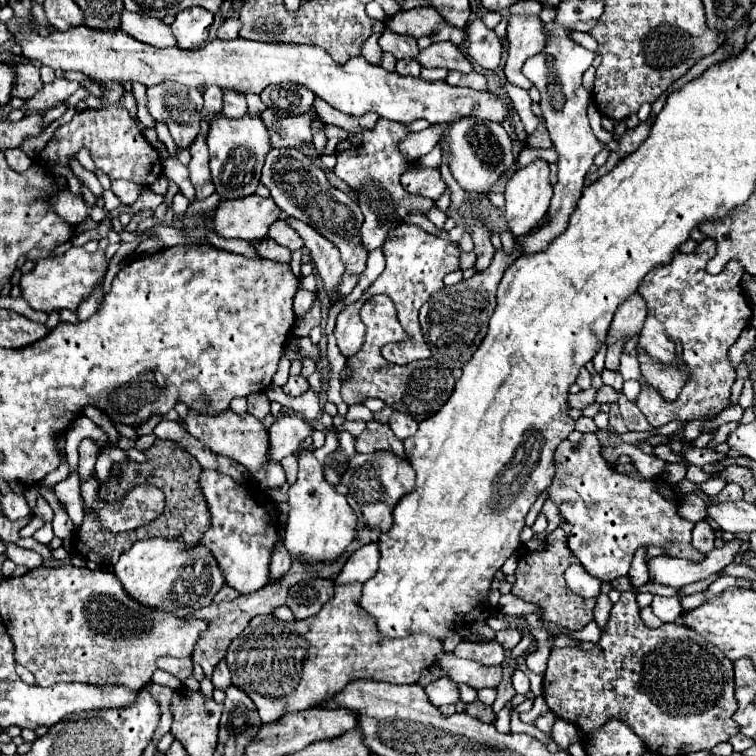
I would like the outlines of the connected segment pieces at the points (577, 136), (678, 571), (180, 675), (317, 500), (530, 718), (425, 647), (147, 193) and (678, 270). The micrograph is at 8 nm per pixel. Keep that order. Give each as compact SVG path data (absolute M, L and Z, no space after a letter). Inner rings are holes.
M543 5L543 11L541 11L539 17L545 23L545 31L553 31L553 43L549 43L549 47L545 47L545 51L541 55L535 55L533 59L527 59L527 63L523 65L523 75L541 93L541 101L539 101L541 113L543 113L541 117L543 117L543 123L549 131L549 137L553 141L553 149L559 155L559 159L557 159L559 181L553 187L553 199L551 199L547 221L537 231L531 231L531 233L521 235L521 237L515 239L517 245L519 245L521 255L533 255L537 251L547 249L547 245L567 229L569 217L575 211L575 205L581 197L585 175L587 175L589 167L593 165L593 157L603 149L603 143L593 135L593 131L589 127L589 117L587 117L589 91L581 83L581 75L591 67L595 53L579 47L577 43L573 43L567 37L569 29L559 27L559 25L553 23L555 15L557 15L555 7L545 7Z
M739 539L727 541L721 549L715 547L703 561L689 561L689 559L679 559L679 557L669 557L669 555L659 555L651 557L647 561L649 577L653 583L669 585L669 587L683 587L701 579L709 579L713 573L721 571L725 565L733 561L733 555L739 553Z
M161 657L161 659L157 659L157 667L163 671L169 671L179 681L185 681L193 671L191 659L177 659L177 657Z
M313 451L299 453L299 477L289 489L287 503L291 511L283 545L293 559L299 559L307 571L313 571L315 565L333 565L339 557L343 557L347 547L353 543L357 517L353 515L345 495L335 493L333 485L323 479L323 467L315 459Z
M537 696L534 699L533 707L527 711L520 713L520 720L524 723L530 722L533 724L535 720L545 712L549 711L549 708L547 706L547 703L543 696Z
M359 583L335 587L335 597L327 607L323 607L313 619L303 619L295 623L285 623L273 615L257 615L249 627L231 641L227 649L227 665L233 675L233 685L239 687L249 695L249 699L255 703L259 717L263 723L275 723L287 713L307 711L313 707L321 707L321 703L331 701L341 689L345 689L347 683L355 679L373 679L373 681L389 681L389 683L417 683L421 677L421 671L427 667L441 667L447 671L447 675L457 683L467 683L473 689L481 687L497 687L501 683L501 665L495 667L483 667L481 663L459 659L455 653L443 651L443 641L419 631L409 633L403 639L387 639L377 623L375 617L365 613L359 605L361 599L361 587Z
M144 187L139 199L131 206L133 212L138 212L142 209L155 210L159 204L164 202L164 195L153 193L149 187Z
M705 239L697 251L689 255L677 251L669 267L653 271L653 275L647 275L645 283L639 287L639 295L647 301L647 321L645 329L639 333L637 347L643 347L649 357L653 355L653 359L663 365L675 365L681 359L689 371L689 379L673 403L665 403L649 385L641 389L637 407L653 427L661 427L673 419L691 421L699 417L715 417L729 407L735 369L729 365L727 351L749 325L751 305L741 287L745 267L737 259L731 259L719 275L707 273L705 265L715 253L717 243L713 243L713 239ZM675 341L681 341L683 345L681 357L675 357Z

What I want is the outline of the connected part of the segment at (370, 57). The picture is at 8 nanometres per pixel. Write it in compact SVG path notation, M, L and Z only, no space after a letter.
M379 35L369 37L369 39L363 43L363 49L361 49L361 57L365 57L365 59L367 59L369 63L373 63L373 65L379 65L381 55L383 55L377 39L379 39Z

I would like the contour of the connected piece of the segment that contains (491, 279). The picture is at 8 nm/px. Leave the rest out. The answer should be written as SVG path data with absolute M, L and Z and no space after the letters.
M517 247L509 257L505 253L499 255L497 251L491 267L481 271L481 275L473 275L467 281L443 287L441 291L437 291L437 295L433 295L433 299L429 299L429 303L421 307L421 329L431 349L431 355L437 363L449 369L461 369L473 357L473 353L477 351L487 333L487 321L495 311L497 285L503 277L503 271L511 265L515 257L519 257Z

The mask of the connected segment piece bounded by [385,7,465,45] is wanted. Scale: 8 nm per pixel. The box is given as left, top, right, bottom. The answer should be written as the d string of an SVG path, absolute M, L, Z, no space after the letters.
M415 7L409 11L399 11L393 17L385 19L385 27L393 33L413 35L415 39L429 37L431 41L451 41L455 45L461 45L465 39L463 29L449 27L449 23L445 23L441 15L433 11L433 7Z

